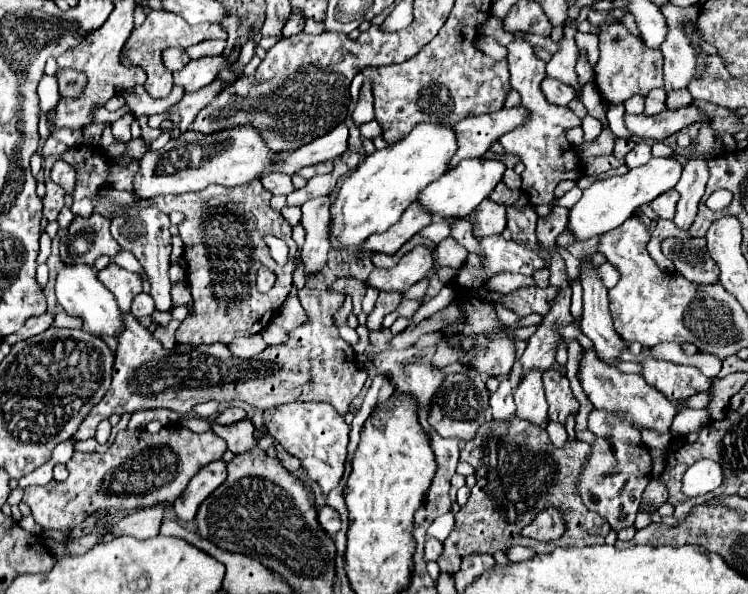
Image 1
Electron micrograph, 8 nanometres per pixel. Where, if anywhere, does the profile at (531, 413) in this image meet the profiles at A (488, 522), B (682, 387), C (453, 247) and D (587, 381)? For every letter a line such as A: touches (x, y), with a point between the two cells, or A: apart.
A: touches (529, 420)
B: apart
C: apart
D: apart

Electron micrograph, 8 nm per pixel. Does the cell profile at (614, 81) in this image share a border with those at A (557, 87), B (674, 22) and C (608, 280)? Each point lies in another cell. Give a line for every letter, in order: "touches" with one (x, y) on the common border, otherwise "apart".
A: apart
B: touches (662, 66)
C: apart

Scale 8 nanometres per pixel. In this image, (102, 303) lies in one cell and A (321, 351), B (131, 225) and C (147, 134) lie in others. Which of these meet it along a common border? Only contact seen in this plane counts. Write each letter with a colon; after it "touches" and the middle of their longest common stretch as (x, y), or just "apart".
A: touches (124, 326)
B: apart
C: apart

